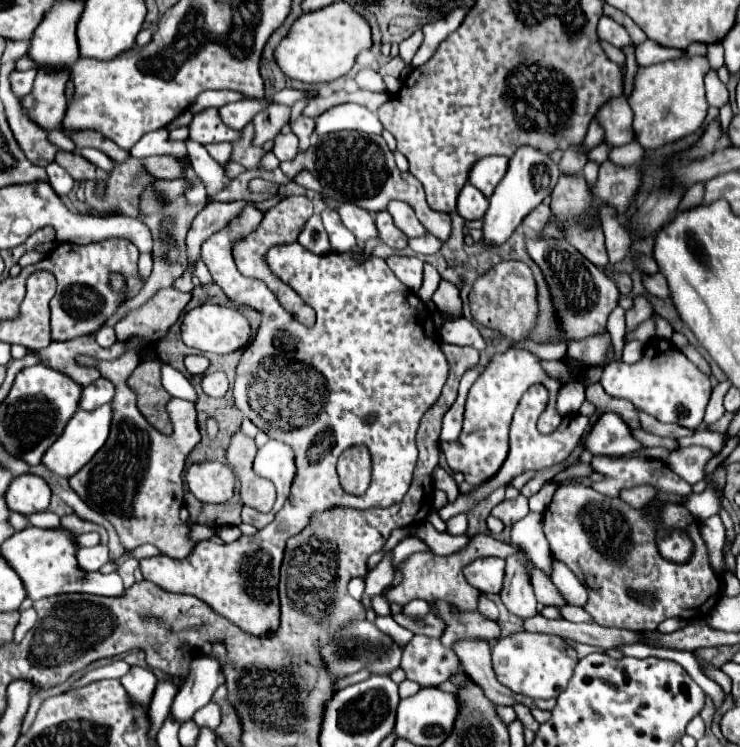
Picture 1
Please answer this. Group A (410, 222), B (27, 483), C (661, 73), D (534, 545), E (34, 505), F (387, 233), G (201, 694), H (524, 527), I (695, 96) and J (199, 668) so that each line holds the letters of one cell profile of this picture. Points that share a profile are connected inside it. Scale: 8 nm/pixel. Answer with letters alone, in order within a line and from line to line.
A
B E
C I
D H
F
G J

